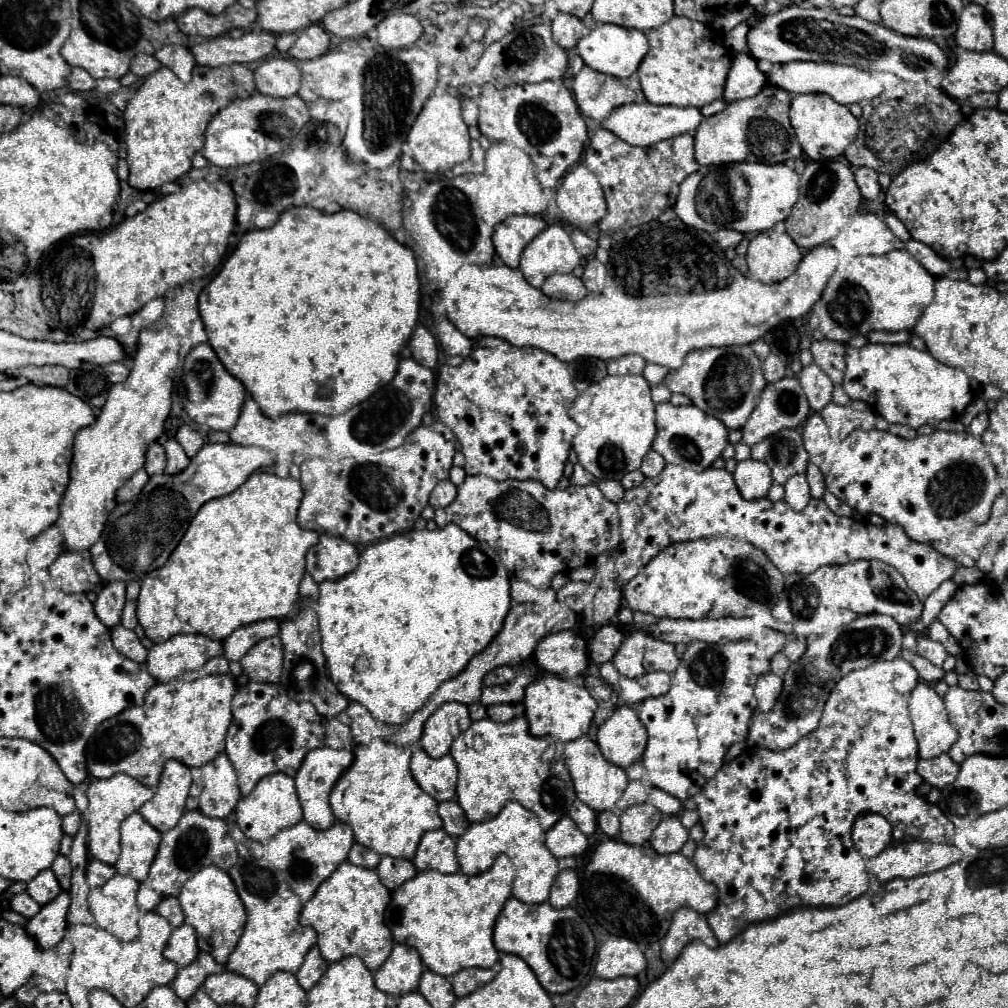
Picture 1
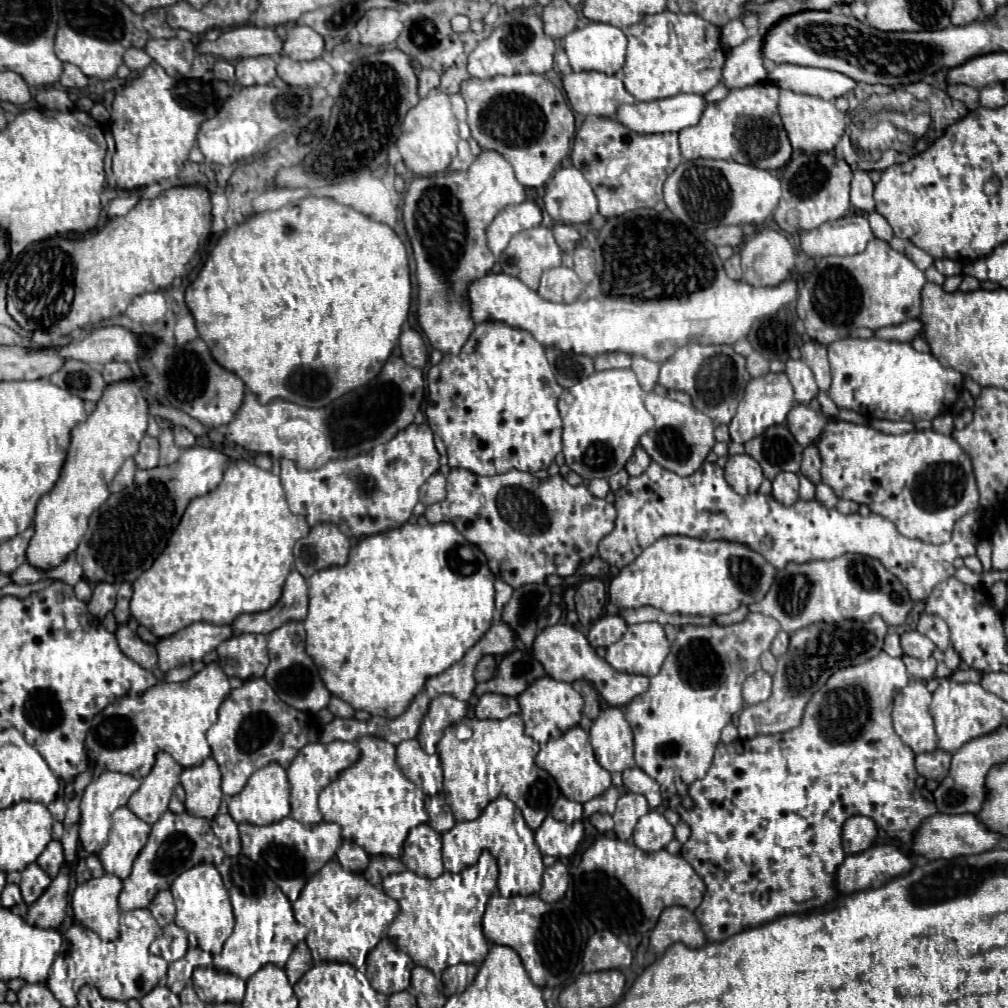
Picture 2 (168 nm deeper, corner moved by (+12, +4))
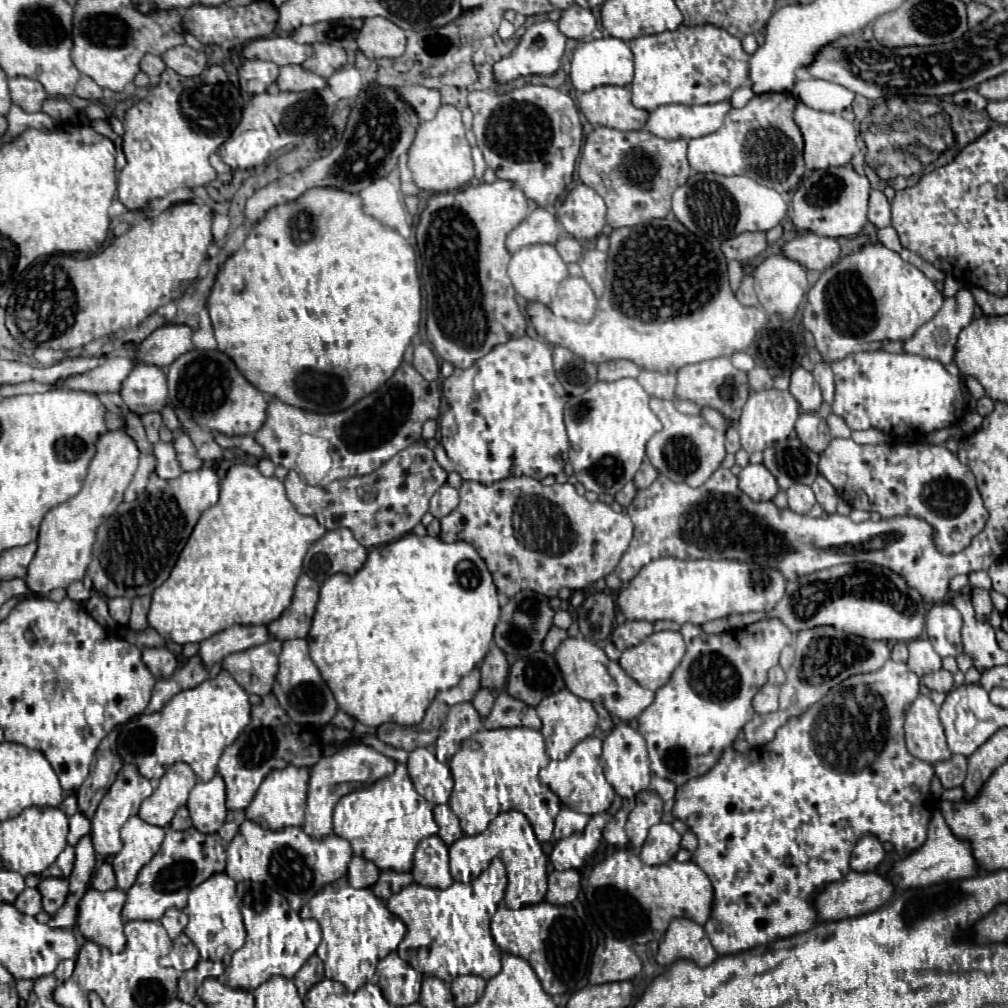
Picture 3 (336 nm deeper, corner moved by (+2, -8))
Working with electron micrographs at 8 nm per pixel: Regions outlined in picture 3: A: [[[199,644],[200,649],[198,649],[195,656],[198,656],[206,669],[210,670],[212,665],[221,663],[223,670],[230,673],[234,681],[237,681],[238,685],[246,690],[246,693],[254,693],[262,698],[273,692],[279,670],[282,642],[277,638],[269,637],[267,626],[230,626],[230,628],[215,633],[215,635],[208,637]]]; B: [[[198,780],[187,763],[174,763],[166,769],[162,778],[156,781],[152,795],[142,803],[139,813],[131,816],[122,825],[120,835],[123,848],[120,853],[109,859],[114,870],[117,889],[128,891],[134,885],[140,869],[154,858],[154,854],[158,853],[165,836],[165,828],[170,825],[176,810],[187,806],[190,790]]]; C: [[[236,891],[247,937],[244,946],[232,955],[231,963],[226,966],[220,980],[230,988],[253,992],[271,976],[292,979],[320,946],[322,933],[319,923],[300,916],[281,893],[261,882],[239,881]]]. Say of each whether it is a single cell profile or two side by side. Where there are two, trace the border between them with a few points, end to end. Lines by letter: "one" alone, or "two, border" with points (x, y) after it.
A: two, border (271, 639), (244, 650), (232, 652), (221, 662)
B: two, border (136, 816), (139, 816), (149, 824), (164, 828)
C: one

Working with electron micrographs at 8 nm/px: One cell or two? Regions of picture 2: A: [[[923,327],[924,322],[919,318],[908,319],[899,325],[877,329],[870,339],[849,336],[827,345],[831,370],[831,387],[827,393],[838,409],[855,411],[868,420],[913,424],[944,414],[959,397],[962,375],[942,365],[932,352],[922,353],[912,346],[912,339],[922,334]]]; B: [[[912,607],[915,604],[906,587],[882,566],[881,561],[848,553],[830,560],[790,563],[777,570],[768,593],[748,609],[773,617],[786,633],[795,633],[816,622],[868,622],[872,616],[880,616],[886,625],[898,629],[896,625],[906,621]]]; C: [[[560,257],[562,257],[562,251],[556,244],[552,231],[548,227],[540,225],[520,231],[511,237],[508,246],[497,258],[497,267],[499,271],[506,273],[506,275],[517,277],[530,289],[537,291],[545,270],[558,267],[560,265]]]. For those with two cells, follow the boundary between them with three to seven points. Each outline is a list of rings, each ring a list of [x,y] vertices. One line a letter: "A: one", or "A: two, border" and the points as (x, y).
A: two, border (875, 336), (885, 340), (906, 341), (910, 343)
B: one
C: one

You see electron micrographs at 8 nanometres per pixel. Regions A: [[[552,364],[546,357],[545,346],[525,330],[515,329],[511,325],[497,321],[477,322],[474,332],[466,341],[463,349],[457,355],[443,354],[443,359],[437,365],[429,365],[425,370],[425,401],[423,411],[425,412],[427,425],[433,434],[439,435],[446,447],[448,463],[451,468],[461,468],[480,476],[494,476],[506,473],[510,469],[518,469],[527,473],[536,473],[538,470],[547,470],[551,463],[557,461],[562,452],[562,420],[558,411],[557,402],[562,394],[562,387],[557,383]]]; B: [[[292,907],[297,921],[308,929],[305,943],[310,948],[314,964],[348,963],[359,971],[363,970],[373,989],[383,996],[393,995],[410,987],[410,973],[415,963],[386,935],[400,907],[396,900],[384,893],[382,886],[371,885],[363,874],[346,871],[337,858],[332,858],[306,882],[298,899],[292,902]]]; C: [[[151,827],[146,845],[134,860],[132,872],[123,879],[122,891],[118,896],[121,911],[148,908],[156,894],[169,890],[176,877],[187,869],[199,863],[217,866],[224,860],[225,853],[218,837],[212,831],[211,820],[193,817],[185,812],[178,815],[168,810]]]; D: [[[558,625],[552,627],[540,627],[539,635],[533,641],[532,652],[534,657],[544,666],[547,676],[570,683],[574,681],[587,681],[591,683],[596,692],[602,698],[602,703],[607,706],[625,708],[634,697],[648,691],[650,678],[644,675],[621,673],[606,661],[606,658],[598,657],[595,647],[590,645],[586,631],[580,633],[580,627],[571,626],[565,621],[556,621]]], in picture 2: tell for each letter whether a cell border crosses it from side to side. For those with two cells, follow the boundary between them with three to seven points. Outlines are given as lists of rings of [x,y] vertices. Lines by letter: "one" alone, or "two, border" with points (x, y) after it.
A: one
B: two, border (386, 935), (367, 953), (363, 970)
C: one
D: one

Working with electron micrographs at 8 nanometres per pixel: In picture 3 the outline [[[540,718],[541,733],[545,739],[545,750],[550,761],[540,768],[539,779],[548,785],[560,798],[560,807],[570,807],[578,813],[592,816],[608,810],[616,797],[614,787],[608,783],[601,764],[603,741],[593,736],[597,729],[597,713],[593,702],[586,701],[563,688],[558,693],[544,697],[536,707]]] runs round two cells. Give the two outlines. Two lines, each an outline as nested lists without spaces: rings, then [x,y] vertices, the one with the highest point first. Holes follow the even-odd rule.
[[[563,688],[558,693],[544,697],[536,709],[542,723],[540,731],[545,739],[545,750],[549,759],[565,758],[576,744],[593,736],[597,729],[598,717],[593,702],[577,697],[569,689]]]
[[[596,736],[586,737],[576,744],[570,754],[562,761],[550,761],[548,765],[540,768],[539,779],[543,784],[548,785],[560,798],[560,807],[570,807],[578,813],[592,816],[596,813],[603,813],[608,810],[616,797],[614,787],[608,783],[601,764],[603,741]]]

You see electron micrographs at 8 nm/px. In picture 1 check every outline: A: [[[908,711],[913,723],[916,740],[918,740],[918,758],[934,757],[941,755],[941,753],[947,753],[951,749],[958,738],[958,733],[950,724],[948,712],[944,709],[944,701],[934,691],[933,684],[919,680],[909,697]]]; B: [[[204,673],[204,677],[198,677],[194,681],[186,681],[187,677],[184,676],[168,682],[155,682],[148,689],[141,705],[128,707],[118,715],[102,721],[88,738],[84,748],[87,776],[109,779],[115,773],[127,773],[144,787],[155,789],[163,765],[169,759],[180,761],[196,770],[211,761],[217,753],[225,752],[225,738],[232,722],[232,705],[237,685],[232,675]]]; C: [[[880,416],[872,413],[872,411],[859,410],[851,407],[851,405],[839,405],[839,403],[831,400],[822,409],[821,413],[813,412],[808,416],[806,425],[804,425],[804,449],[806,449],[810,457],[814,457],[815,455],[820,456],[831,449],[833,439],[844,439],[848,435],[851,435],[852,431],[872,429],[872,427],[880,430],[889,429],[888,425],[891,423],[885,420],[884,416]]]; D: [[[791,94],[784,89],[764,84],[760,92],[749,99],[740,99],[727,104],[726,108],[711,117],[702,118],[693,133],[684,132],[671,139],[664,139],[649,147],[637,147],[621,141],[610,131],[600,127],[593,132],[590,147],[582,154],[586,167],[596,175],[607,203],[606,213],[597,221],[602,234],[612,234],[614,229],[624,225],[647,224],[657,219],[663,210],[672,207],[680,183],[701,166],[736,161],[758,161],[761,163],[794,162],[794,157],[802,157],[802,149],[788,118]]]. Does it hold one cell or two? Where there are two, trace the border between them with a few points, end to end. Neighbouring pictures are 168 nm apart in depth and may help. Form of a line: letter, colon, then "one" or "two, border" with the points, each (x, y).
A: one
B: one
C: two, border (820, 413), (826, 426), (832, 439)
D: two, border (693, 133), (694, 157), (700, 166)

